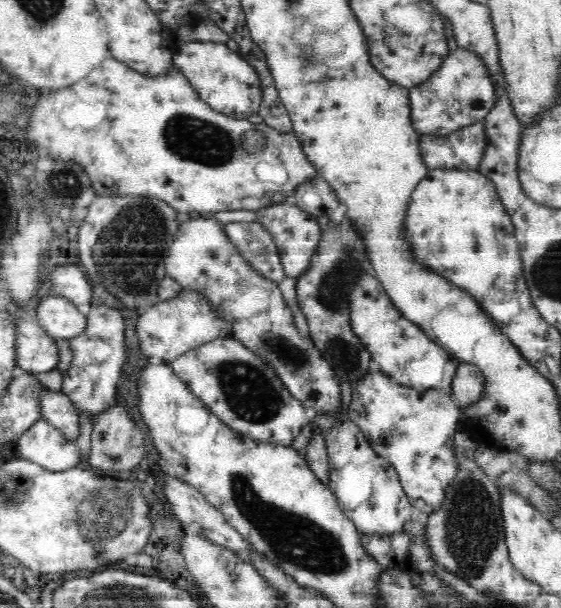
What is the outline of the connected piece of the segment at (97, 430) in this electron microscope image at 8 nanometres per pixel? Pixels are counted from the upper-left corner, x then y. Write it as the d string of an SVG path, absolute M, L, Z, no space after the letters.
M116 404L93 422L91 451L86 456L86 459L95 473L109 473L110 470L115 470L116 472L132 471L146 454L142 431L128 417L125 411L120 404Z

